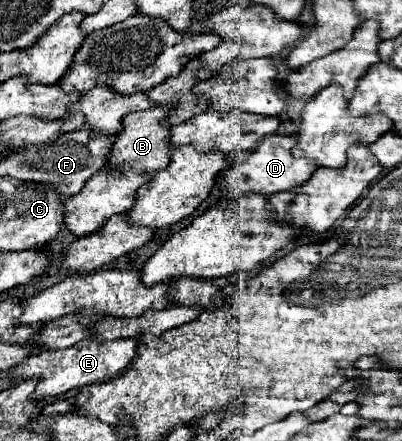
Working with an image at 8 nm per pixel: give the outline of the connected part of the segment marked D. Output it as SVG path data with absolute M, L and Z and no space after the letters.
M272 134L272 136L264 138L250 156L246 156L242 162L234 164L234 168L230 166L226 170L224 182L222 182L224 190L228 190L230 196L234 196L234 198L244 196L248 190L270 196L274 192L290 190L290 188L296 188L296 186L308 182L318 166L310 158L296 158L292 154L294 146L296 146L296 136Z

